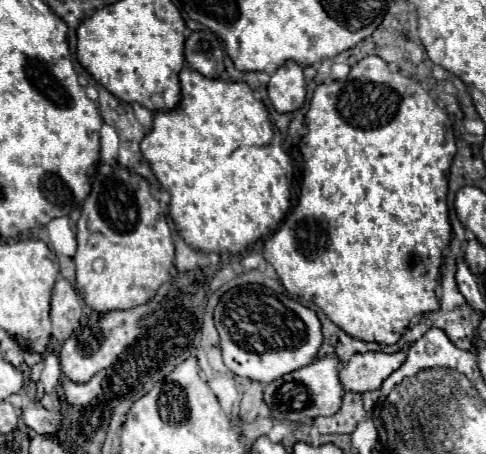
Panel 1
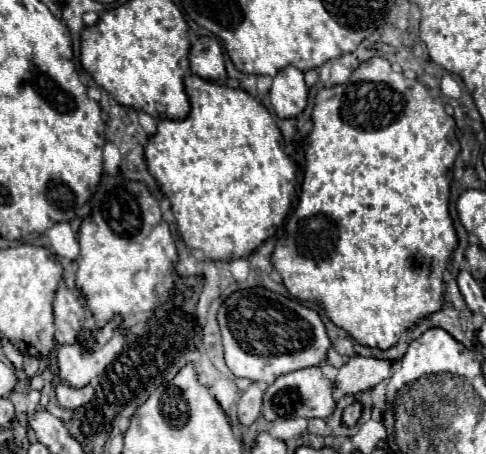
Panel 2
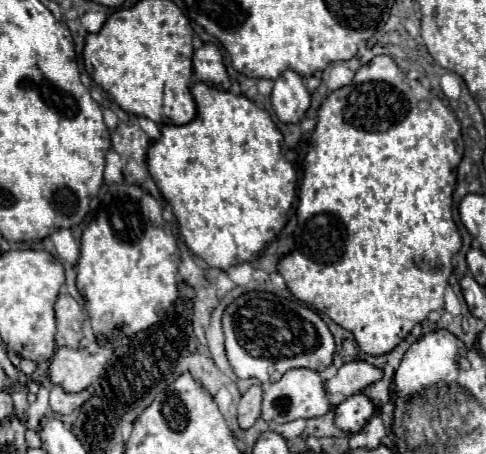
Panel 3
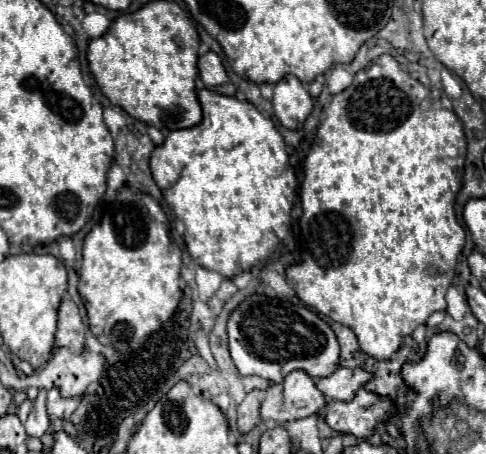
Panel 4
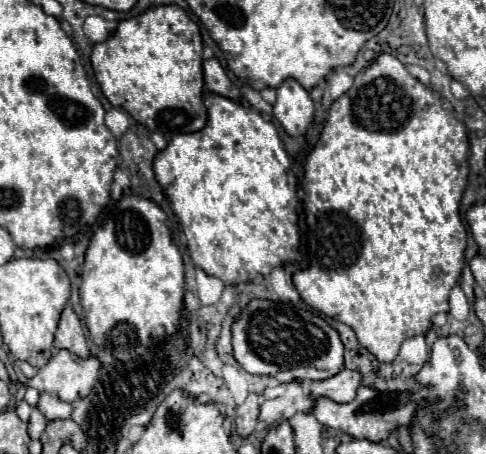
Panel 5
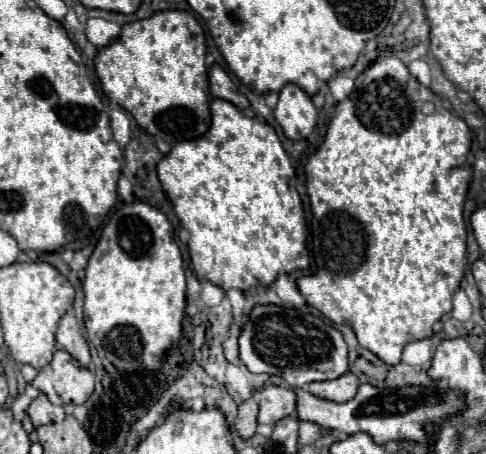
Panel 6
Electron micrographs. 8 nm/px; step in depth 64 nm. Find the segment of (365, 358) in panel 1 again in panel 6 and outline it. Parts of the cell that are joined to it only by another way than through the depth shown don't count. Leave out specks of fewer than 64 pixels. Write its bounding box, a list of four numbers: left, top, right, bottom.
[308,374,358,402]

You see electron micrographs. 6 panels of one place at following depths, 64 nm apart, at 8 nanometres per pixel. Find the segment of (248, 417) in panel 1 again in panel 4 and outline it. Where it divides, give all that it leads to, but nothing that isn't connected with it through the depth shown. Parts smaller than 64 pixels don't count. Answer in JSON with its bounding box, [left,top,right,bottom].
[238,390,262,434]

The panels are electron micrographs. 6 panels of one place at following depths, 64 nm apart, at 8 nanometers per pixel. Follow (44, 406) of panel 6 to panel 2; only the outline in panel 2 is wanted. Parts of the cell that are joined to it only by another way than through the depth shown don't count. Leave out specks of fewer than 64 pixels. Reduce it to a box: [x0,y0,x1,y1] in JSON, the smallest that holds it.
[54,382,94,410]

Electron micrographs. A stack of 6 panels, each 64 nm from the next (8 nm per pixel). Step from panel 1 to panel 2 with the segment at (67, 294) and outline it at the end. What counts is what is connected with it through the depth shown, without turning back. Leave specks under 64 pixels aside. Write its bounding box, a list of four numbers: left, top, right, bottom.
[54,286,84,344]

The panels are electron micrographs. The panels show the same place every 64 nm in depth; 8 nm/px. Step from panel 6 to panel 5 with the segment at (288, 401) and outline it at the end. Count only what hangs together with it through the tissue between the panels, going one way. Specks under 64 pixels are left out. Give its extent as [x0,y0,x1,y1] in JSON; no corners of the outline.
[260,382,314,424]

